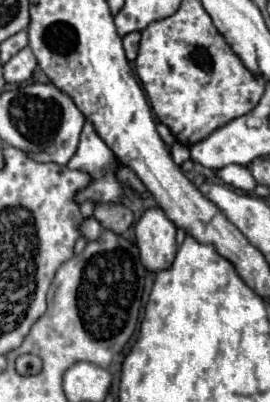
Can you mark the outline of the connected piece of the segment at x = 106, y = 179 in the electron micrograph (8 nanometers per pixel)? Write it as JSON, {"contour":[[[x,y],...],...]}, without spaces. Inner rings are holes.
{"contour":[[[86,122],[82,136],[80,136],[78,150],[68,162],[68,168],[86,170],[92,176],[92,184],[88,188],[88,194],[80,194],[76,196],[76,200],[84,202],[86,198],[92,198],[96,204],[98,202],[120,202],[118,192],[122,192],[122,186],[114,176],[116,172],[114,164],[116,164],[114,152],[96,134],[94,124]],[[108,188],[112,188],[112,198],[106,194]]]}

